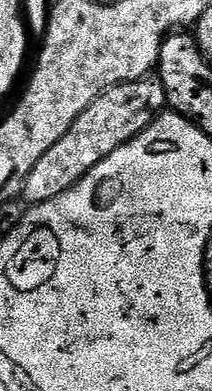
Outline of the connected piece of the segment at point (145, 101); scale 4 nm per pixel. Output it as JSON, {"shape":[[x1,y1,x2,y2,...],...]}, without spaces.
{"shape":[[154,76,121,82,119,86,105,90,91,106,84,108,76,124,72,124,72,128,68,128,68,132,64,132,64,136,60,136,60,140,56,140,56,144,36,160,36,168,32,168,26,178,25,201,30,204,47,202,68,192,68,188,88,176,100,160,112,156,116,148,128,144,137,134,147,130,167,106,166,90]]}

